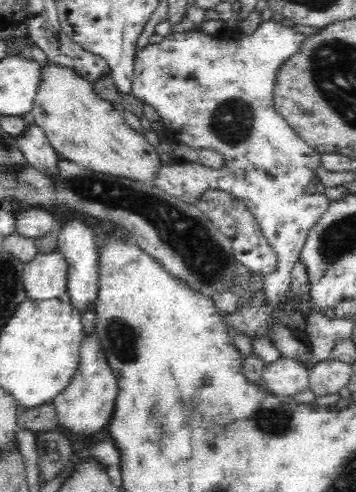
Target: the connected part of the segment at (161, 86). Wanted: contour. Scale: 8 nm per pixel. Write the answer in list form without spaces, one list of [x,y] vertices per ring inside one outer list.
[[[274,19],[263,20],[258,24],[257,28],[251,31],[241,30],[241,28],[229,28],[220,31],[218,34],[207,34],[205,31],[200,32],[191,29],[190,31],[184,32],[174,32],[169,33],[165,38],[155,44],[149,43],[144,46],[137,54],[134,56],[133,61],[133,80],[132,80],[132,94],[133,98],[137,98],[142,103],[149,104],[153,106],[157,114],[159,114],[160,122],[159,125],[162,127],[163,133],[169,137],[174,142],[183,142],[186,145],[192,147],[193,149],[198,149],[199,147],[211,147],[222,156],[222,165],[217,169],[212,169],[209,167],[199,167],[199,166],[187,166],[181,162],[173,162],[170,164],[159,163],[154,173],[150,176],[148,180],[153,188],[158,188],[171,196],[174,196],[177,200],[181,201],[182,204],[187,206],[195,206],[205,192],[211,190],[216,192],[223,192],[232,194],[235,198],[240,200],[246,207],[247,210],[253,215],[253,218],[258,222],[261,232],[267,239],[267,242],[275,253],[279,257],[280,270],[277,270],[274,274],[266,276],[268,282],[266,285],[268,296],[274,304],[279,304],[285,300],[285,292],[289,290],[291,284],[291,268],[295,261],[300,258],[300,254],[305,246],[309,231],[313,228],[313,225],[325,214],[325,211],[329,208],[330,200],[324,199],[317,194],[310,195],[306,192],[307,186],[310,184],[310,180],[315,176],[315,170],[321,166],[321,152],[315,149],[315,147],[309,145],[305,139],[302,139],[293,127],[285,120],[285,117],[275,109],[275,82],[277,82],[278,75],[280,74],[282,66],[289,60],[293,58],[301,44],[305,42],[307,38],[303,32],[297,32],[293,28],[293,24],[287,23],[285,21],[277,22]]]

